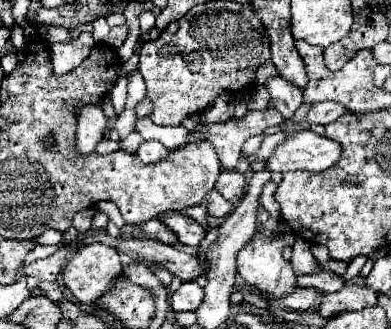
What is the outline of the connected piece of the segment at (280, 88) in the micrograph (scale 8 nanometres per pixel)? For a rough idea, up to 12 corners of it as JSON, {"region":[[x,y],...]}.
{"region":[[281,76],[269,78],[265,86],[271,104],[293,118],[303,104],[303,90]]}

